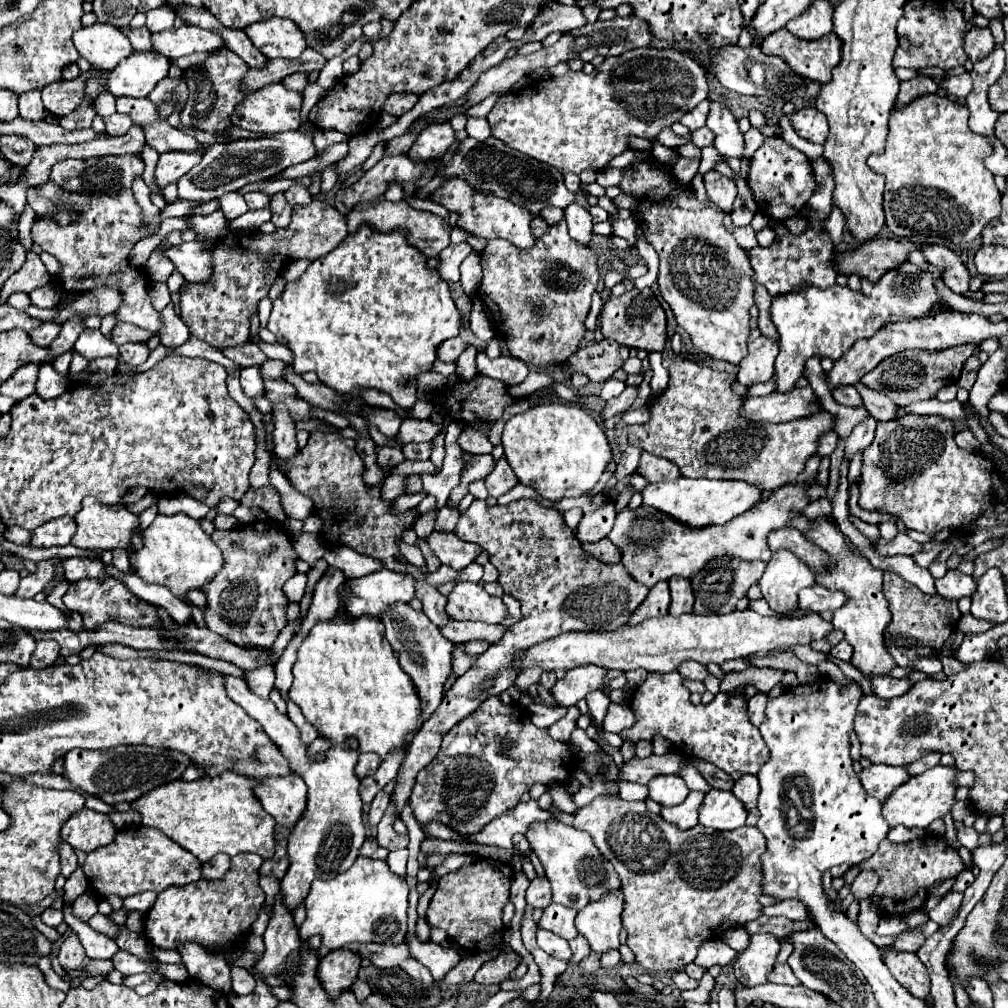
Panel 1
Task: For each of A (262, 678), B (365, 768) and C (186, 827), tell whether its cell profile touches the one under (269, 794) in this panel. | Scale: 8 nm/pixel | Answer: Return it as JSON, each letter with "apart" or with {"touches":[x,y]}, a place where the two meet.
{"A":"apart","B":"apart","C":{"touches":[260,803]}}

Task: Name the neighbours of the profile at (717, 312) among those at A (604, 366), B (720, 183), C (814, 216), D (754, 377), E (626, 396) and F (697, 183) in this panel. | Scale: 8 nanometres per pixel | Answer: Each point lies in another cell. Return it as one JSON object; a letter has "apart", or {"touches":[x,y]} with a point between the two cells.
{"A":"apart","B":{"touches":[717,205]},"C":{"touches":[750,266]},"D":{"touches":[745,355]},"E":"apart","F":{"touches":[697,197]}}

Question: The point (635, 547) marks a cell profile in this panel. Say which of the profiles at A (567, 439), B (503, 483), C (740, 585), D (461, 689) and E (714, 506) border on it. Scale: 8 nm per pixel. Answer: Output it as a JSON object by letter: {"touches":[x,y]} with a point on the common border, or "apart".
{"A":"apart","B":"apart","C":{"touches":[730,555]},"D":{"touches":[632,576]},"E":{"touches":[693,527]}}

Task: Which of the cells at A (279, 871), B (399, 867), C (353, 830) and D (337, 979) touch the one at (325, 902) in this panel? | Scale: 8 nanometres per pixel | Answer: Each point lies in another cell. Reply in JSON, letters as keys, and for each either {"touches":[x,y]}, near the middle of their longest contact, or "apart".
{"A":"apart","B":{"touches":[393,871]},"C":{"touches":[330,878]},"D":{"touches":[338,948]}}

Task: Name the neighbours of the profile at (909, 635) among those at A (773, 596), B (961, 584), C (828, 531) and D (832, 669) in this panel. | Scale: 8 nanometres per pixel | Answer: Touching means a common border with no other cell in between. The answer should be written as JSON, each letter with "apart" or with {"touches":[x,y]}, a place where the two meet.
{"A":"apart","B":{"touches":[945,597]},"C":{"touches":[888,622]},"D":"apart"}

